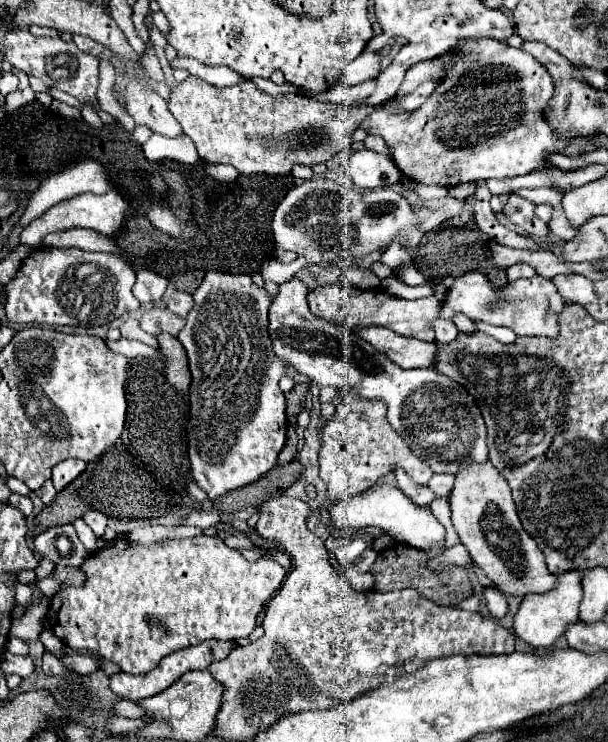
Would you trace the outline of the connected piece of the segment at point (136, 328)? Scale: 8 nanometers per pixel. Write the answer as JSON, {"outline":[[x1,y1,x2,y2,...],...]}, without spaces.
{"outline":[[126,319,126,321,120,325,120,333,122,333,122,337,126,337,126,339,136,339,136,341,142,341,142,343,146,343,146,345,150,345,150,347,158,347,156,337,150,335,150,333,146,333,146,331,142,331,136,319]]}

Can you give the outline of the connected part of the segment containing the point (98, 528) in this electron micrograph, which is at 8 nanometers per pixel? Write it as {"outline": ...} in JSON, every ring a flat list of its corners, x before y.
{"outline":[[90,511,90,513,84,515,84,521,86,521,88,527,94,531,96,537,102,537,102,535,104,535,104,531,106,531,106,521,108,521,108,517,106,517,104,513,100,513,100,511]]}

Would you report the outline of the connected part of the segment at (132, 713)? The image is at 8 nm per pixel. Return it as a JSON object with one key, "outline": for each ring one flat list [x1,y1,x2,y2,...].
{"outline":[[128,699,116,701,112,705,112,713,114,715,120,715,120,717,128,717,128,719,142,719,144,717,142,707,138,707,134,701,128,701]]}

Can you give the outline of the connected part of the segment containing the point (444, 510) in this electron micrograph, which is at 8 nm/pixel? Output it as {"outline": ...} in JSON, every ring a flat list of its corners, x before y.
{"outline":[[434,499,434,501,430,503,430,509,432,509,434,517,436,517,444,527,450,527,450,507,448,507,446,501]]}

